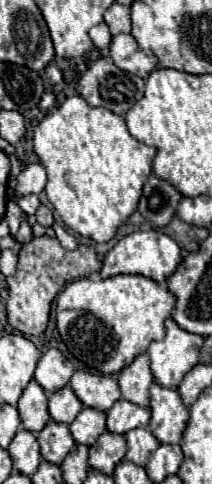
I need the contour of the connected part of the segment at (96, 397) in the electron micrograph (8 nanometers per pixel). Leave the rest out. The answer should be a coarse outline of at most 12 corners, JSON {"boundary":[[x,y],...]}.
{"boundary":[[76,371],[70,379],[86,407],[108,411],[120,397],[112,375]]}

